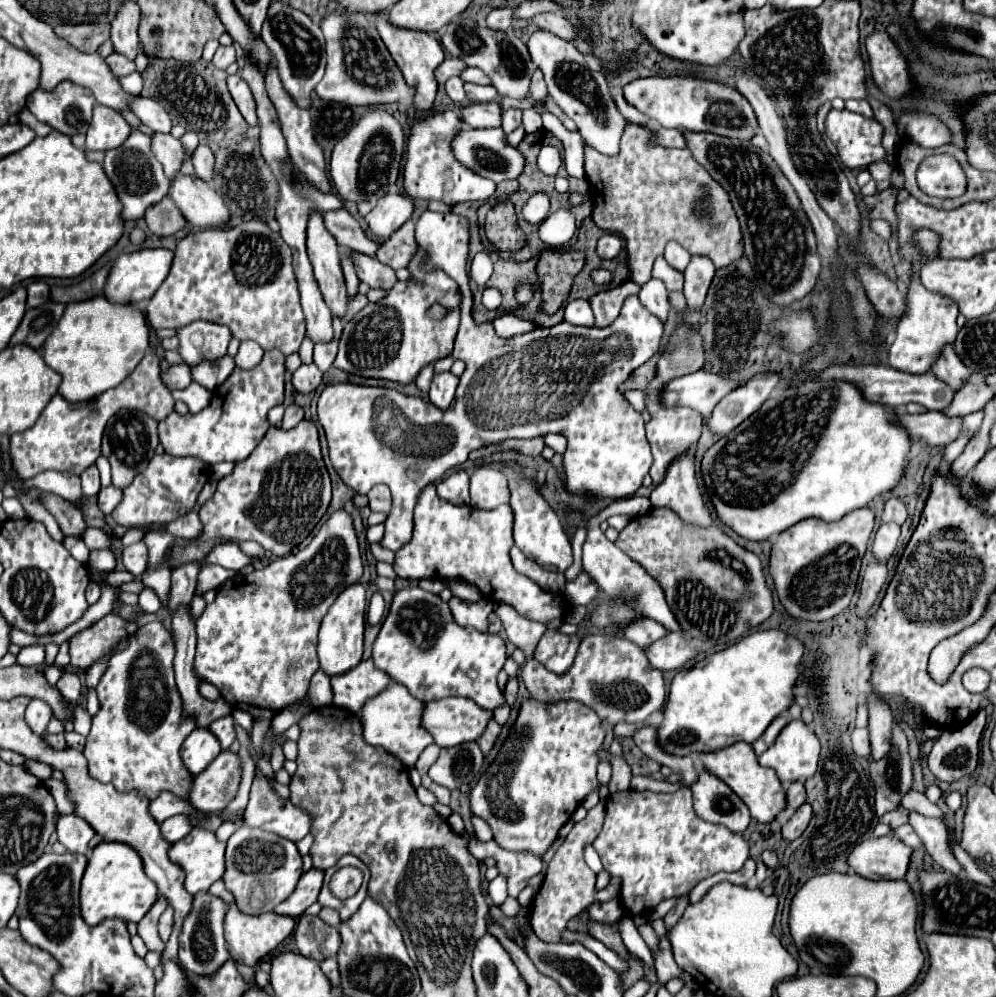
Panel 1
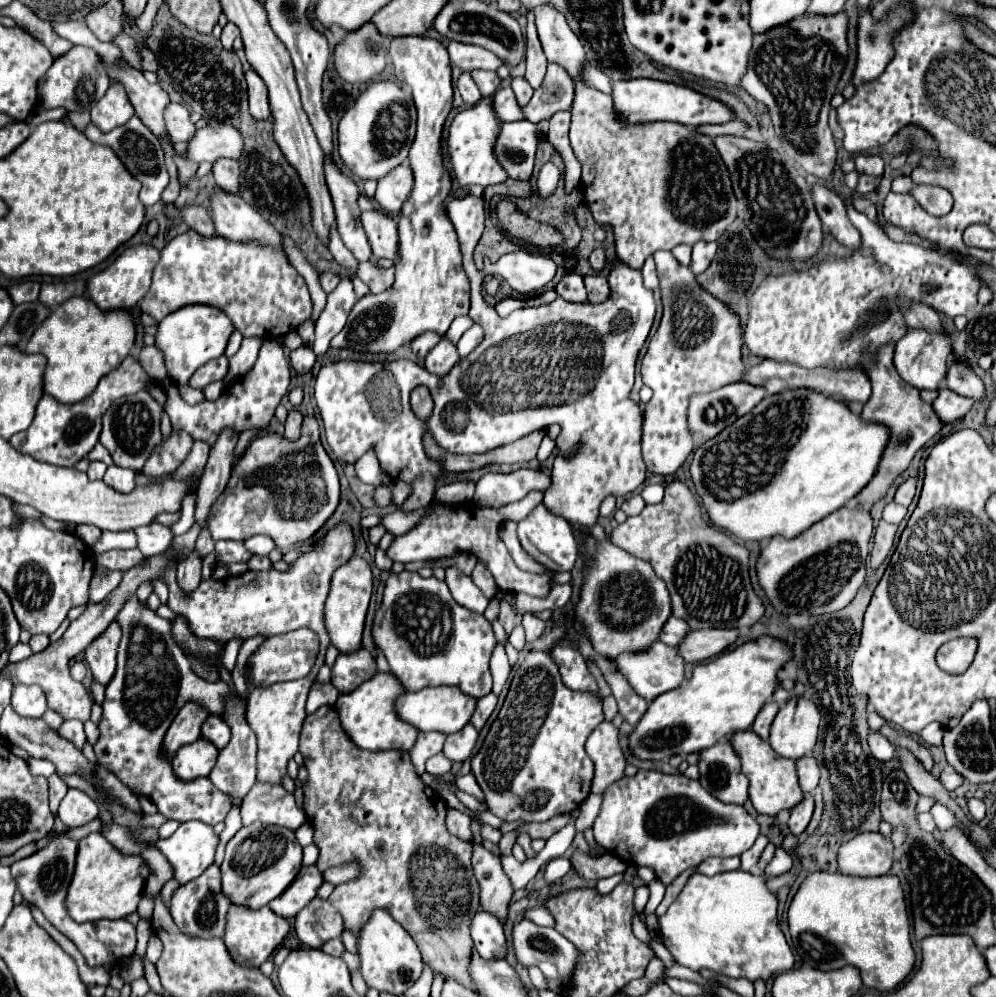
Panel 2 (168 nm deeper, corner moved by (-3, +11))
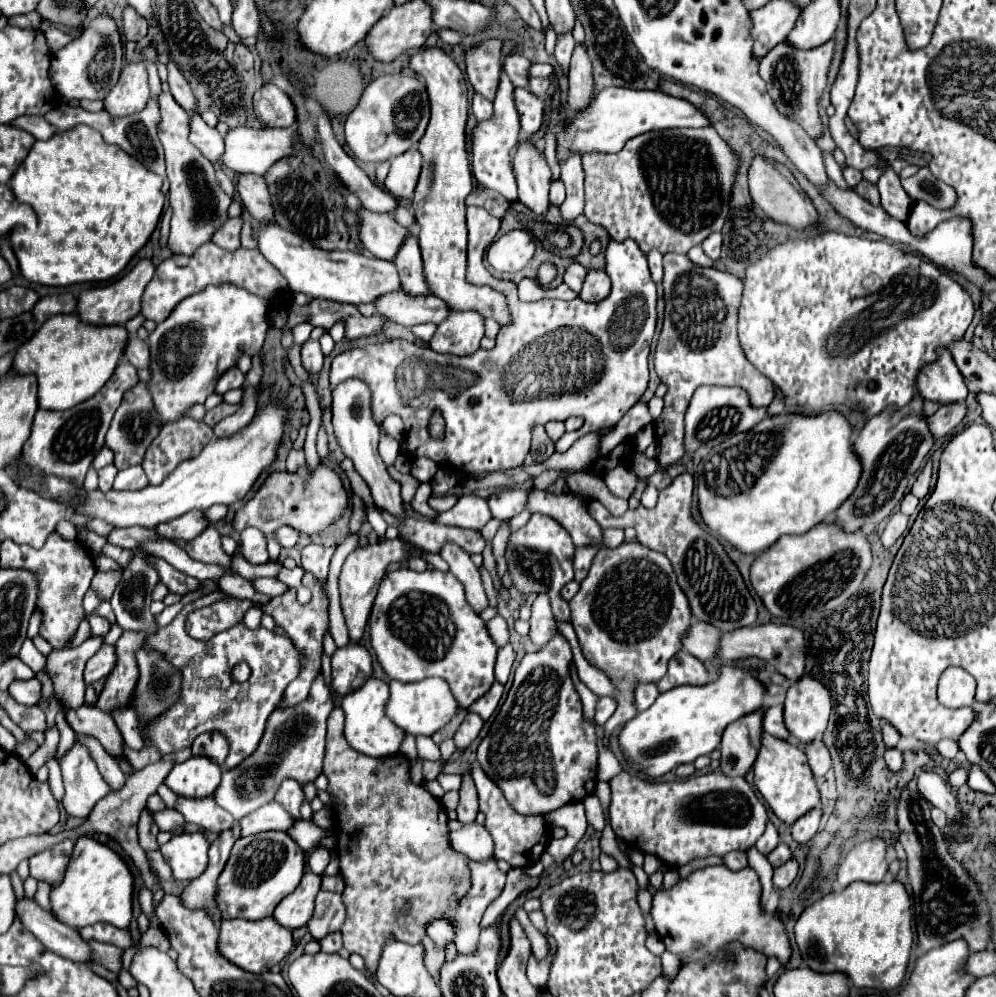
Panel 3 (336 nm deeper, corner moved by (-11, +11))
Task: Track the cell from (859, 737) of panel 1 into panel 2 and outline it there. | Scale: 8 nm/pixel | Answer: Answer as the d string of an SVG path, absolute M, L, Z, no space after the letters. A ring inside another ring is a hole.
M871 732L869 734L869 748L873 752L873 756L879 762L887 762L891 758L895 758L895 748L891 746L891 742L887 738L883 738L879 732Z

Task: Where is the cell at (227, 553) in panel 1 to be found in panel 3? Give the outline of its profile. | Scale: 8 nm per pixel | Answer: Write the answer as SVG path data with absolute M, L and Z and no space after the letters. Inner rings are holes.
M283 526L283 528L275 530L275 538L277 538L277 542L279 542L283 548L293 548L293 546L297 544L297 540L299 540L299 534L297 534L297 530Z

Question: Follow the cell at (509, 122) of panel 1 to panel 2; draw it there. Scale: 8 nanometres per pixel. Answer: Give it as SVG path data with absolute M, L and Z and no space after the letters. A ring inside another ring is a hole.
M523 76L513 78L513 80L511 80L511 88L513 88L515 96L517 96L519 106L525 106L525 104L531 100L531 96L533 96L533 88L529 86L529 82L527 82Z

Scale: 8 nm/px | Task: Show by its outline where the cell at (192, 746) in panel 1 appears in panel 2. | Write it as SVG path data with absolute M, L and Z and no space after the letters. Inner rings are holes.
M197 740L195 744L183 746L171 760L173 772L179 780L191 782L199 776L209 776L211 768L215 766L219 750L211 748L207 740Z

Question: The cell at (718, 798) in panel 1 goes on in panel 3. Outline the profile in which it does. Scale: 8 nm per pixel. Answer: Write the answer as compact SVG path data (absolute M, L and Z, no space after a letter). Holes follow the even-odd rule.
M763 710L729 724L721 740L719 772L725 776L747 776L759 752Z

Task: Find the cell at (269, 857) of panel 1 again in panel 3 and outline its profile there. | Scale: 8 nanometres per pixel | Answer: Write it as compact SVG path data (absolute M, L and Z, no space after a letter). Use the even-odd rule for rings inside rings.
M259 832L239 838L231 850L229 862L219 876L219 910L223 918L261 920L273 914L275 906L289 896L301 882L305 870L305 852L287 832Z

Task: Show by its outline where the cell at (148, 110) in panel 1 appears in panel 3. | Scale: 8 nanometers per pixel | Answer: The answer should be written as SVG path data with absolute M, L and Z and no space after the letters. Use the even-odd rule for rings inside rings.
M191 116L191 126L189 126L189 140L191 144L195 144L205 158L219 160L219 156L223 154L223 138L219 136L219 132L211 126L207 126L201 116Z

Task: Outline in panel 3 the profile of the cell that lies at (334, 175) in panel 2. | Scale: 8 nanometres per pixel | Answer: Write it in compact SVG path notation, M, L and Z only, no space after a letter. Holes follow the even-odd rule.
M359 208L359 240L375 258L393 260L403 238L407 236L407 228L399 226L389 214L371 212L369 208Z

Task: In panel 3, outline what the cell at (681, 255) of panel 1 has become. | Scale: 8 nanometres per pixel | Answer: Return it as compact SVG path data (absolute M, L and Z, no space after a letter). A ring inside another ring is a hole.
M693 246L693 248L687 252L687 256L689 256L691 262L695 262L695 264L699 264L699 266L713 266L713 260L705 256L705 252L701 250L701 246Z

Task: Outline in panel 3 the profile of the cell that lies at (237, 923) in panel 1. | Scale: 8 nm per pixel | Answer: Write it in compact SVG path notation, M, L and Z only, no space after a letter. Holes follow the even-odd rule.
M275 918L267 920L223 920L221 932L219 932L219 952L239 968L253 972L253 974L265 974L271 966L279 964L287 958L287 954L293 948L293 934L289 928L283 928Z

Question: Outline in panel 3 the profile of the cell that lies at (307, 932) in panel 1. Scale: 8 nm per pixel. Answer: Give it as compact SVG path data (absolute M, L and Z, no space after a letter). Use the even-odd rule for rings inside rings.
M321 890L315 900L315 912L307 922L309 934L315 940L321 940L331 932L341 930L343 920L345 920L345 906L341 902L341 894Z

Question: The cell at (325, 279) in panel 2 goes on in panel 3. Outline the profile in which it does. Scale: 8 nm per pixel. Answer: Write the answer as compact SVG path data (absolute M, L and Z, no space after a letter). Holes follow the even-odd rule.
M277 222L255 224L251 236L257 242L259 252L287 278L289 286L295 292L303 292L311 298L325 298L357 306L363 302L375 302L375 298L397 290L401 284L393 262L367 258L357 252L325 252L301 236L295 236L295 232L287 232L287 228L281 228Z

